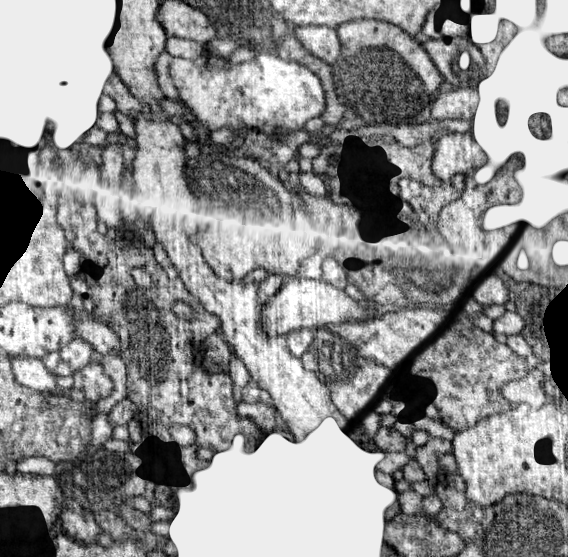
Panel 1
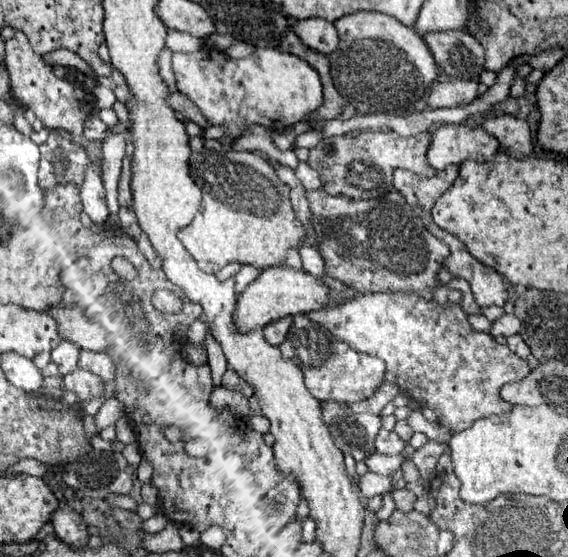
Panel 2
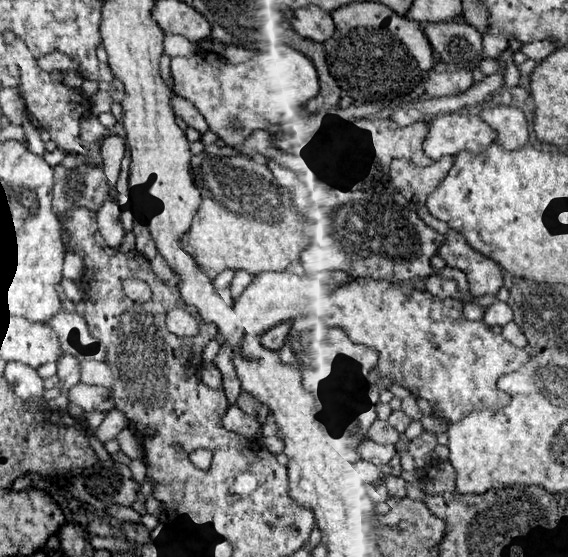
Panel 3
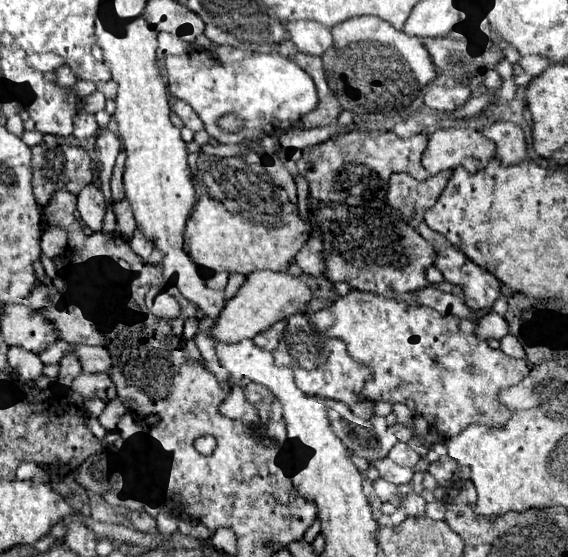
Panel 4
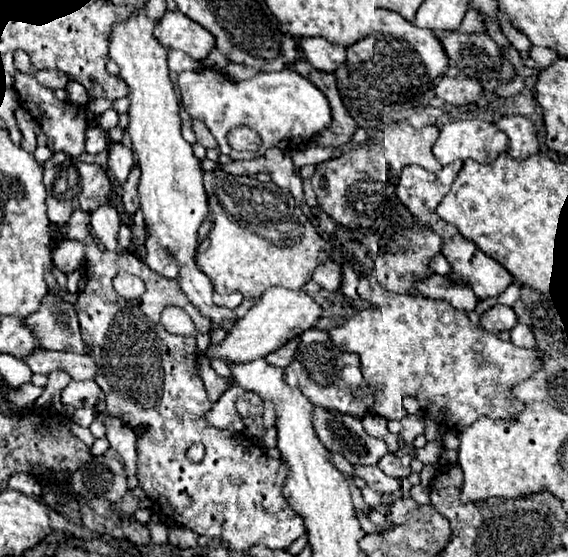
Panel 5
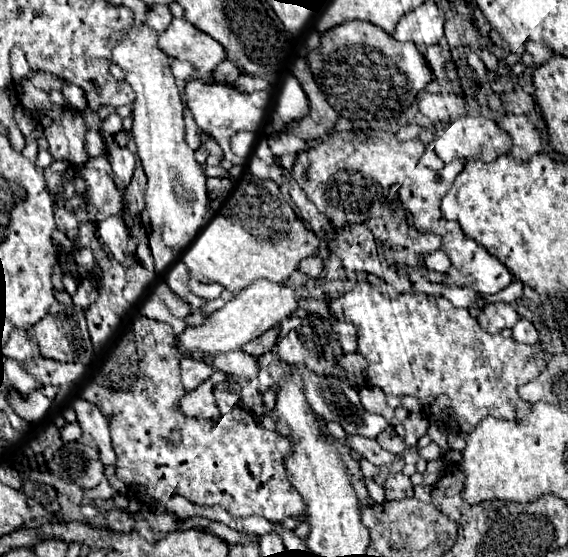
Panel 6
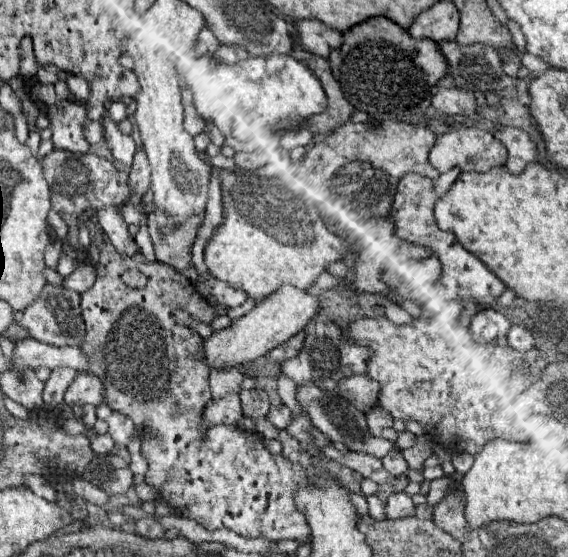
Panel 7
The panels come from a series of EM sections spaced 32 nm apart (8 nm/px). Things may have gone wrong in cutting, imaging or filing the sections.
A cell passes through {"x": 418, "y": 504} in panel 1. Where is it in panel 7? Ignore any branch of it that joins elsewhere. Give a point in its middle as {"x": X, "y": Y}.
{"x": 400, "y": 505}

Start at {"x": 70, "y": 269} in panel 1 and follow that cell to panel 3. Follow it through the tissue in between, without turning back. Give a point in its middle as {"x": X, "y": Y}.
{"x": 73, "y": 264}

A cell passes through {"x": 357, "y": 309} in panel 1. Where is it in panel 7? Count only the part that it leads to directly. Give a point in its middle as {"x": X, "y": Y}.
{"x": 273, "y": 322}

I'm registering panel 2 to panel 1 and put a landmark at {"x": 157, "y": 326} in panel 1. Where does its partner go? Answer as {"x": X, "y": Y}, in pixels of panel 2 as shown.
{"x": 138, "y": 316}

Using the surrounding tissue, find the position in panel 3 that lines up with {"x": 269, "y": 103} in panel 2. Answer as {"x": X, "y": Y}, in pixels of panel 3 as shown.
{"x": 269, "y": 106}

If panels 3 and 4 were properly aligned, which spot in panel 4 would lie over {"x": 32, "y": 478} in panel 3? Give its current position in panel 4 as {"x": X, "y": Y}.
{"x": 35, "y": 466}

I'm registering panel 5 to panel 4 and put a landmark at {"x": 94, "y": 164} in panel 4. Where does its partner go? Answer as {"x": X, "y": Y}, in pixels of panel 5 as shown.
{"x": 107, "y": 180}

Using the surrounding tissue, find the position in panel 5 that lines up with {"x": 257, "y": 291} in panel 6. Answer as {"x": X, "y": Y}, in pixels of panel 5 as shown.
{"x": 276, "y": 301}

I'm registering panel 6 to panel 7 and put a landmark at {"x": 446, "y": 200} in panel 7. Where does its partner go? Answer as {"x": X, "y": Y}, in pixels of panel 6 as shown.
{"x": 453, "y": 191}

